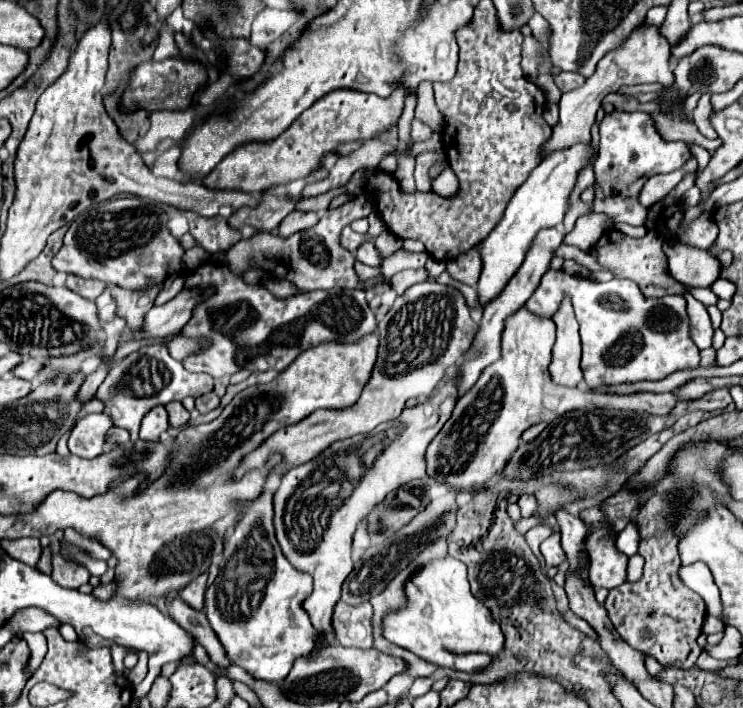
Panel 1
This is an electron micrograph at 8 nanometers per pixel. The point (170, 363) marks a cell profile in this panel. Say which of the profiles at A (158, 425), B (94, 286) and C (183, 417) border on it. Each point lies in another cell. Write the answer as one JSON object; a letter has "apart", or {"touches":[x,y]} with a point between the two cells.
{"A":{"touches":[146,414]},"B":"apart","C":{"touches":[172,401]}}

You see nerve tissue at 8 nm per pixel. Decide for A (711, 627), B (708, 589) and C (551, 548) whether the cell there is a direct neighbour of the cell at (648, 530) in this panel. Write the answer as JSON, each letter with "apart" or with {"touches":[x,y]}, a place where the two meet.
{"A":{"touches":[703,622]},"B":{"touches":[692,589]},"C":"apart"}

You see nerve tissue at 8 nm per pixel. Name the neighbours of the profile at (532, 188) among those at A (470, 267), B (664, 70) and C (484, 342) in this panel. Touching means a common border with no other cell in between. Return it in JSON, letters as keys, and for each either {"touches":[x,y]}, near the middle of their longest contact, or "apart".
{"A":{"touches":[481,264]},"B":{"touches":[565,148]},"C":{"touches":[522,262]}}

